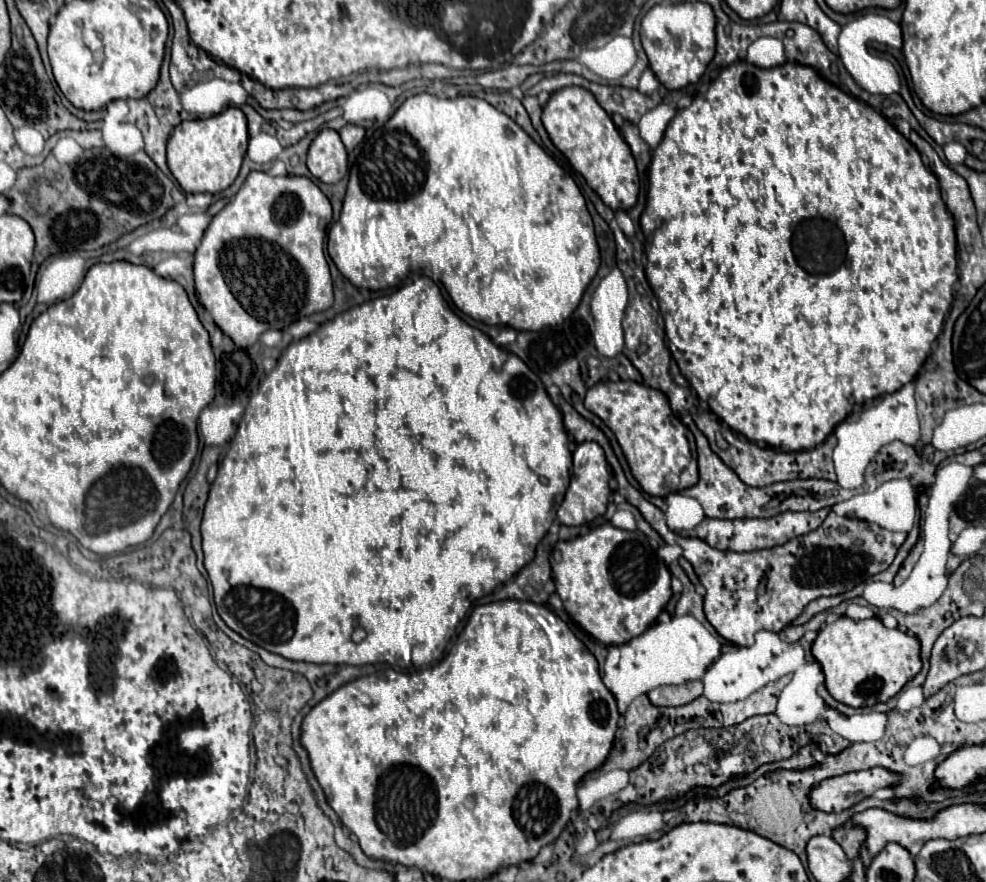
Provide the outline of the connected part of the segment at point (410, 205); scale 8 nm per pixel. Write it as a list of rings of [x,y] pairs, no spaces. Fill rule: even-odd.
[[[420,93],[408,97],[396,113],[388,119],[386,125],[382,125],[362,147],[356,163],[350,169],[348,179],[348,191],[344,197],[344,205],[340,211],[340,219],[334,223],[334,227],[328,233],[328,255],[336,263],[338,271],[356,287],[366,287],[372,291],[380,291],[386,287],[400,285],[410,273],[416,271],[428,271],[430,277],[436,277],[442,281],[442,285],[448,289],[450,299],[454,305],[470,315],[476,321],[484,321],[488,325],[508,325],[516,331],[538,331],[542,327],[554,327],[560,325],[580,303],[588,283],[596,275],[596,269],[600,267],[600,253],[598,243],[594,237],[594,225],[592,217],[586,209],[586,201],[572,181],[570,175],[566,175],[560,165],[544,153],[540,145],[508,115],[486,103],[478,97],[454,97],[454,99],[440,99],[436,95]]]

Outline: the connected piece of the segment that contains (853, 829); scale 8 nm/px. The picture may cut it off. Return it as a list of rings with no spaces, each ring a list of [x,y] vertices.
[[[842,825],[834,829],[832,837],[842,845],[846,855],[854,861],[860,857],[860,849],[866,843],[866,829],[856,827],[856,825]]]

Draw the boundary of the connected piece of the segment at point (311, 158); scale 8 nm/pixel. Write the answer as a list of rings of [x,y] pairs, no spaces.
[[[322,129],[310,143],[306,165],[318,181],[338,183],[348,171],[348,155],[340,135],[332,129]]]

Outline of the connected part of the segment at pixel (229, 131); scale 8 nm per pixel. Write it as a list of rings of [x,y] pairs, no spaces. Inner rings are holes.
[[[230,107],[220,115],[196,121],[184,121],[174,127],[168,141],[168,167],[180,187],[188,193],[220,193],[238,177],[242,159],[248,149],[246,115]]]

